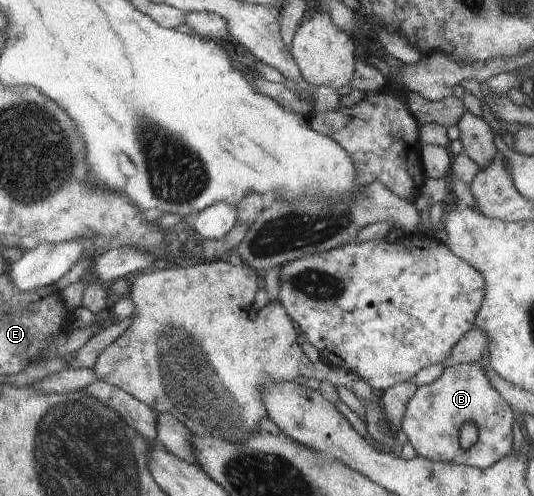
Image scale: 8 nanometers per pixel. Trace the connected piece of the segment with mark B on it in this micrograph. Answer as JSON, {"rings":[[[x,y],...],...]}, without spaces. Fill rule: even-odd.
{"rings":[[[467,363],[444,367],[437,380],[417,387],[407,403],[401,430],[408,436],[417,456],[436,463],[457,463],[469,465],[479,470],[488,469],[513,451],[513,421],[515,413],[510,404],[492,387],[480,364]],[[465,423],[473,423],[478,430],[478,439],[471,448],[462,449],[459,442],[460,428]]]}

